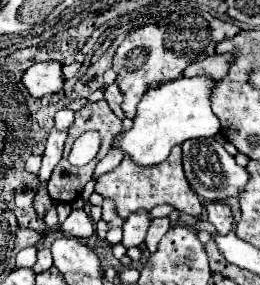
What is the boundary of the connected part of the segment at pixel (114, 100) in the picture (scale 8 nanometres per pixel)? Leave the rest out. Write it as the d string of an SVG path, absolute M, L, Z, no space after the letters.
M116 84L106 86L104 98L106 98L106 102L110 104L112 112L114 112L118 118L124 118L124 112L122 112L122 108L120 108L120 104L122 104L122 92L118 90L118 86L116 86Z

